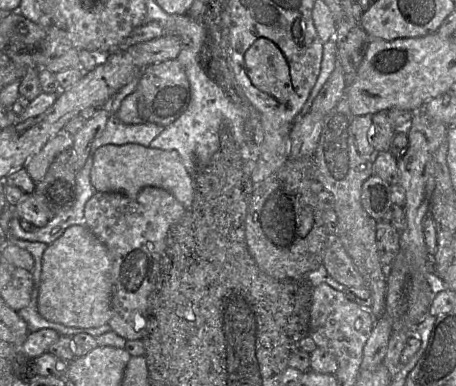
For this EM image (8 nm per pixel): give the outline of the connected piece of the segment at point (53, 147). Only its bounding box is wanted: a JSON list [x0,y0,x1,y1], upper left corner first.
[24,133,72,184]

